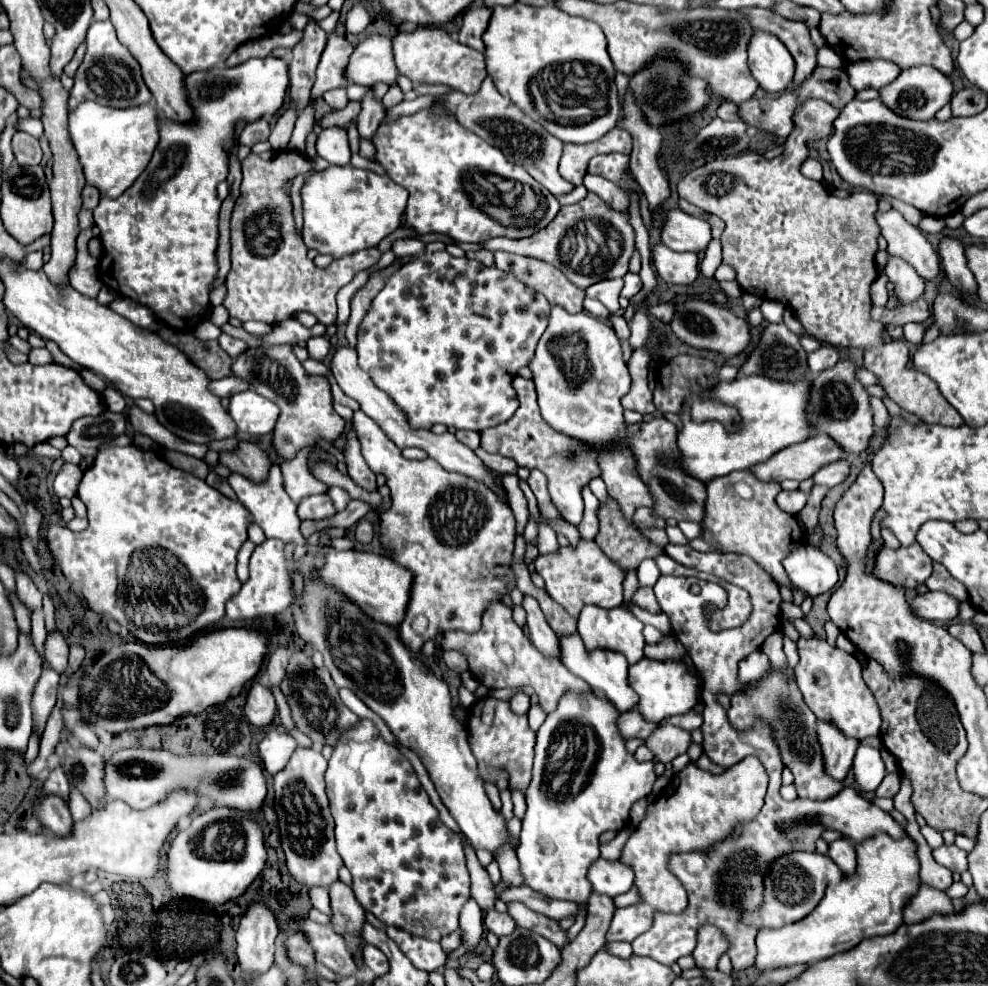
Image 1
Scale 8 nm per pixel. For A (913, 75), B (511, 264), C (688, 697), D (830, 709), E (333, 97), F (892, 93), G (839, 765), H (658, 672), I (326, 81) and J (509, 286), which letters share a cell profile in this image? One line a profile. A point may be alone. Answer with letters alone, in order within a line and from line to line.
A F
B
C H
D
E
G
I
J

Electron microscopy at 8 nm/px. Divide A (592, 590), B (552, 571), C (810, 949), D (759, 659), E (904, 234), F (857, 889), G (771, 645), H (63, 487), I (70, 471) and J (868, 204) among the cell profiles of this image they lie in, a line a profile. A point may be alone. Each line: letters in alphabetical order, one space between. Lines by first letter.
A B
C F
D
E
G
H I
J

